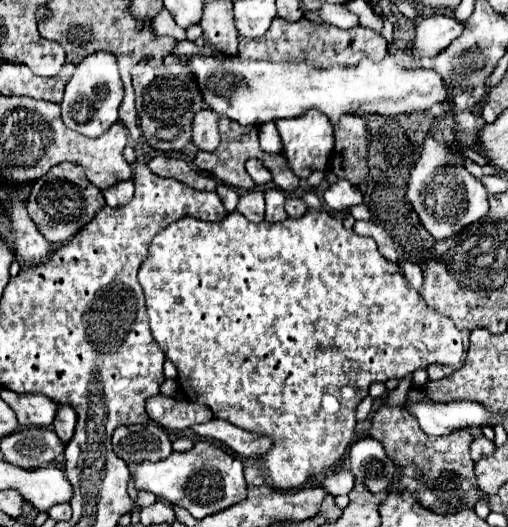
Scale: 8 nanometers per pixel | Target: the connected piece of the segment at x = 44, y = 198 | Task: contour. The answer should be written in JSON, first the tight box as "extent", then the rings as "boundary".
{"extent":[28,162,106,244],"boundary":[[[62,162],[32,184],[28,196],[28,214],[32,216],[32,220],[36,220],[40,232],[44,232],[48,242],[66,244],[98,214],[98,210],[104,204],[106,202],[102,190],[90,184],[90,180],[84,174],[84,168],[80,164]]]}

